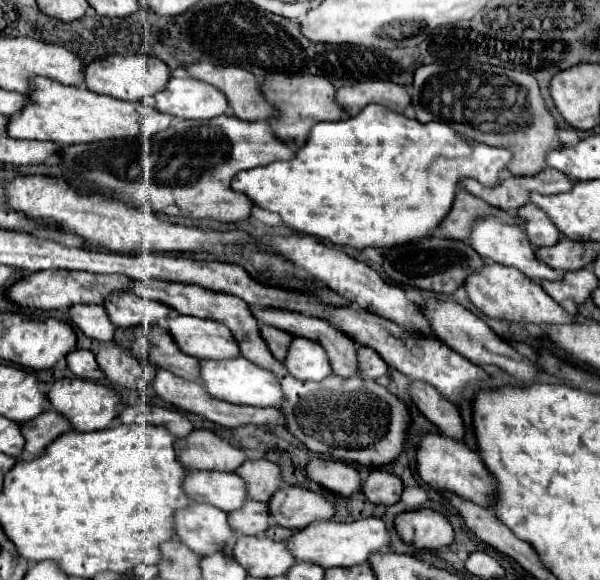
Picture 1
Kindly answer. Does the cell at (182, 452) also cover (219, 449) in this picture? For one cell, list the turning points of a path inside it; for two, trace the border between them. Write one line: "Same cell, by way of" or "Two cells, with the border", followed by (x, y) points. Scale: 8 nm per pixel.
Same cell, by way of (204, 454)

